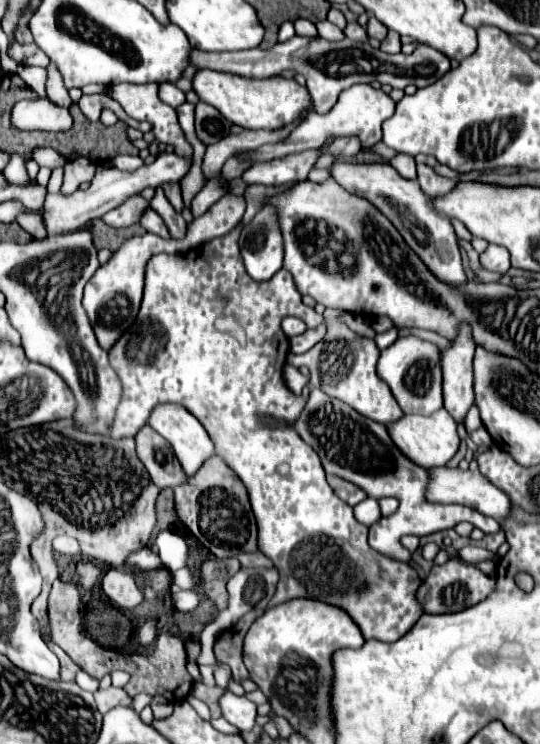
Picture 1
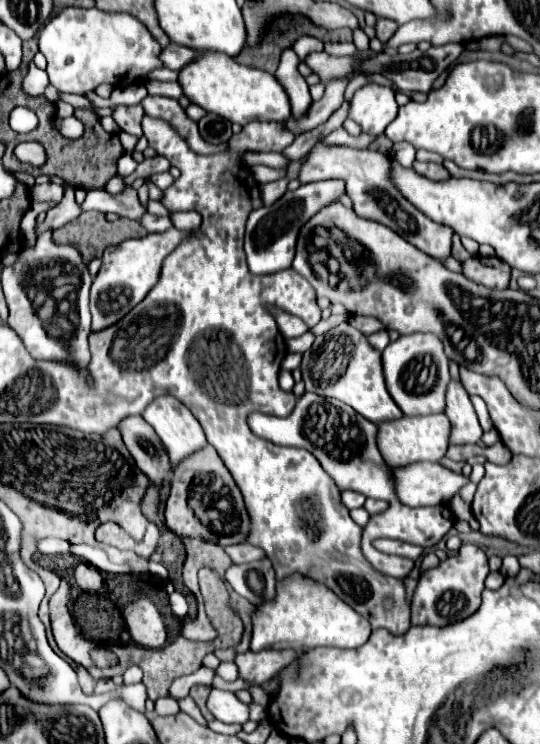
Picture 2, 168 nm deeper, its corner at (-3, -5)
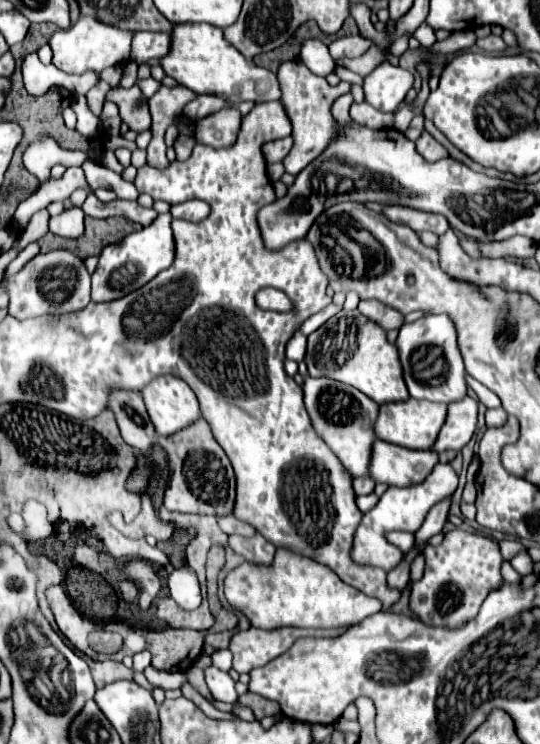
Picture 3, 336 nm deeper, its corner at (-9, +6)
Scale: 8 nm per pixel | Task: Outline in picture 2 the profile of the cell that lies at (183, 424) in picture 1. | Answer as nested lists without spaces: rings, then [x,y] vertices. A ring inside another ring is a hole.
[[[160,396],[152,400],[142,418],[158,434],[174,466],[208,444],[204,430],[192,412],[172,396]]]

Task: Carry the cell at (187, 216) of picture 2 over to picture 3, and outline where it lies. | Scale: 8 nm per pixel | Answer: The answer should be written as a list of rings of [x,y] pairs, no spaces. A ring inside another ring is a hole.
[[[192,199],[192,201],[172,205],[170,213],[172,213],[174,219],[186,219],[186,221],[192,221],[192,223],[200,223],[210,215],[210,205],[206,201]]]

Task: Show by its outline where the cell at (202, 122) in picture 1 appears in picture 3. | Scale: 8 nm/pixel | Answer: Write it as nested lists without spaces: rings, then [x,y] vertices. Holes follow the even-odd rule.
[[[236,107],[222,109],[198,121],[196,125],[196,141],[206,143],[210,147],[230,147],[236,143],[240,131],[242,115]]]

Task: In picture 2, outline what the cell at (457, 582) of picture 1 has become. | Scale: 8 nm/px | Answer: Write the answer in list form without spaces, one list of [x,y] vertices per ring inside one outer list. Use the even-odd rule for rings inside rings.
[[[462,544],[462,548],[442,560],[436,568],[422,572],[418,588],[412,596],[412,624],[446,626],[456,620],[464,620],[480,608],[480,594],[488,576],[488,556],[474,544]]]

